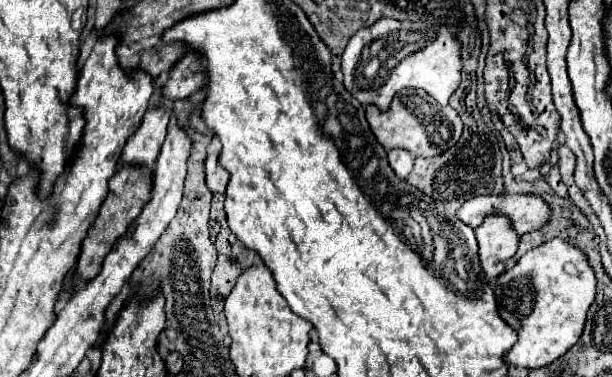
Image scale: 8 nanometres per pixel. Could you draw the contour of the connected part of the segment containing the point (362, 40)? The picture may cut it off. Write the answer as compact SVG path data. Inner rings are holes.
M383 17L375 25L359 29L341 55L345 89L363 105L373 103L379 109L387 109L391 97L403 87L423 89L439 101L439 105L447 105L459 87L461 67L461 43L451 37L449 29L419 29L415 21L397 21L391 17Z

